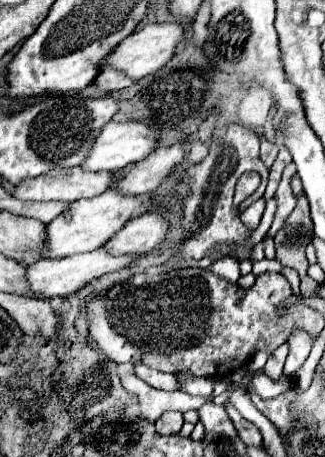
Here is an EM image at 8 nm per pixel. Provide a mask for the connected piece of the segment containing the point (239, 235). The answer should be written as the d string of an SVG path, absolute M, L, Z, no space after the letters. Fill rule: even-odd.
M229 124L221 138L213 138L207 158L197 166L187 168L187 174L177 190L177 194L183 196L183 202L185 202L183 224L185 224L185 230L189 232L187 240L179 248L179 256L203 258L203 256L209 256L217 246L237 246L233 260L237 262L249 260L253 250L253 246L249 244L249 236L253 234L253 230L241 222L241 212L263 196L267 186L267 176L269 176L269 170L259 158L259 136L253 130L243 128L239 124ZM249 170L259 172L261 186L239 206L233 206L235 184L239 176Z

